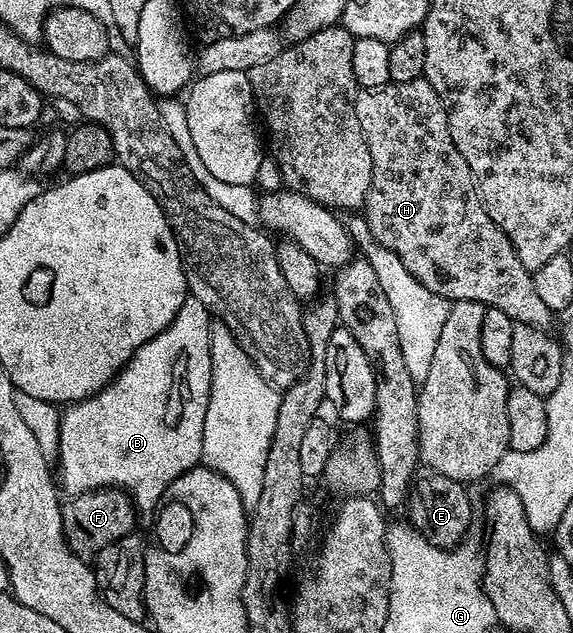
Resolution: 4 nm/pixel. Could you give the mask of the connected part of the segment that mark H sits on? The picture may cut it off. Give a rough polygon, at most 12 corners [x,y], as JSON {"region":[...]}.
{"region":[[425,77],[361,88],[369,238],[448,301],[556,319]]}

